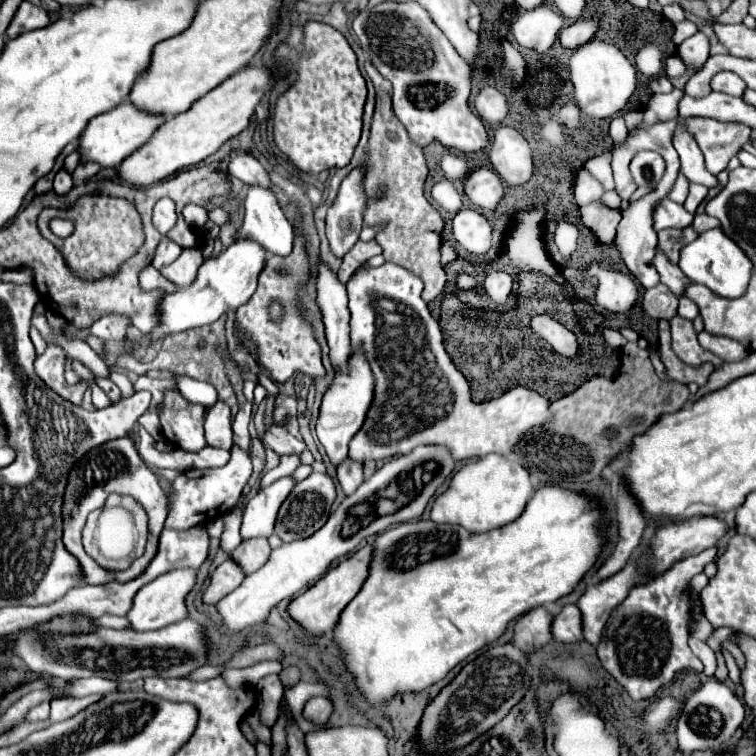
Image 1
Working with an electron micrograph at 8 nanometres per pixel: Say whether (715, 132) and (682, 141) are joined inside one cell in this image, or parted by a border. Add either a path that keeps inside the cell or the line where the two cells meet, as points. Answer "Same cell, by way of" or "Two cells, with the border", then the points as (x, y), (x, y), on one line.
Two cells, with the border (683, 120), (703, 152), (706, 170), (711, 175), (717, 176)

